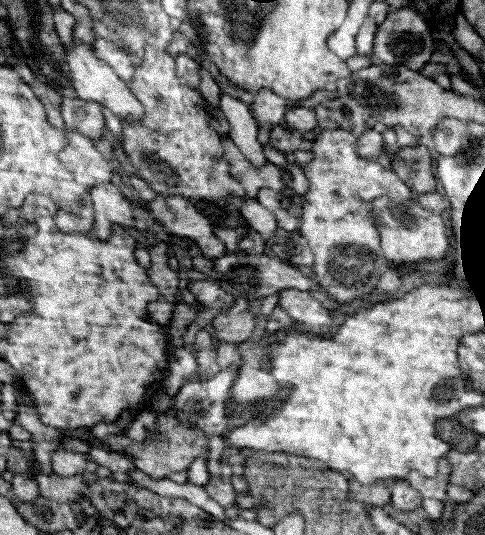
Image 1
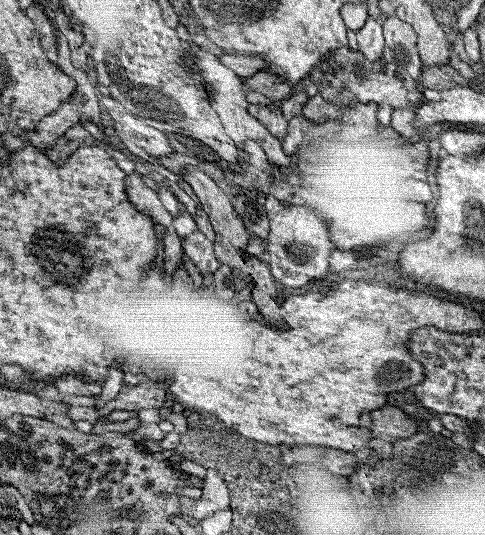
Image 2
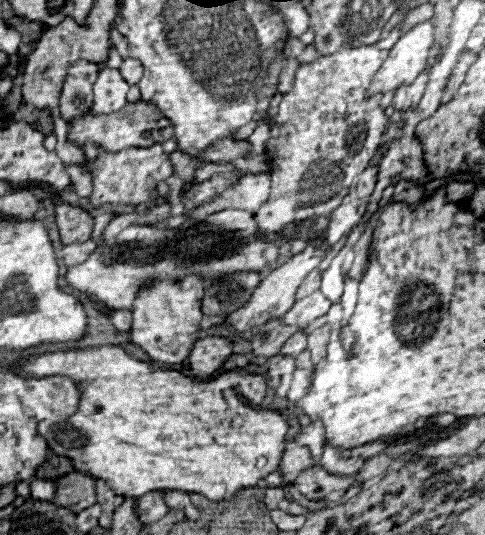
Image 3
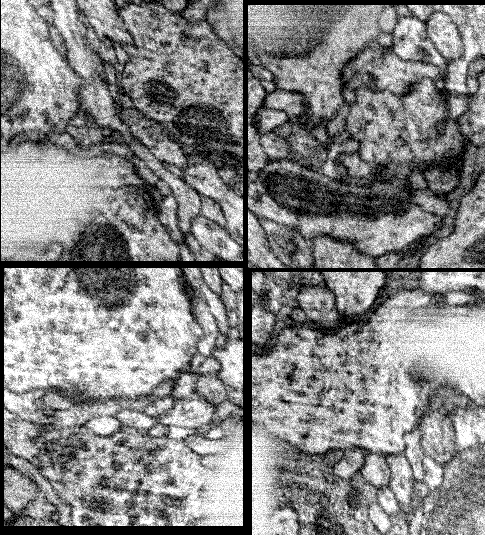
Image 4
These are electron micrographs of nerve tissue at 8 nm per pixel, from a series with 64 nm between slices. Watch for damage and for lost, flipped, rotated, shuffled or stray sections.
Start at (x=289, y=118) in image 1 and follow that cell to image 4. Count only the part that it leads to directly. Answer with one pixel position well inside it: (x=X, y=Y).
(x=294, y=103)

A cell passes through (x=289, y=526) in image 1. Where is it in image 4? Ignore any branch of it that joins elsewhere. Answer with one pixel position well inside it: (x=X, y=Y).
(x=282, y=527)

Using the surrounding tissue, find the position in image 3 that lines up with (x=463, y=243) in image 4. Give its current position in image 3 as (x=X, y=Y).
(x=49, y=297)

